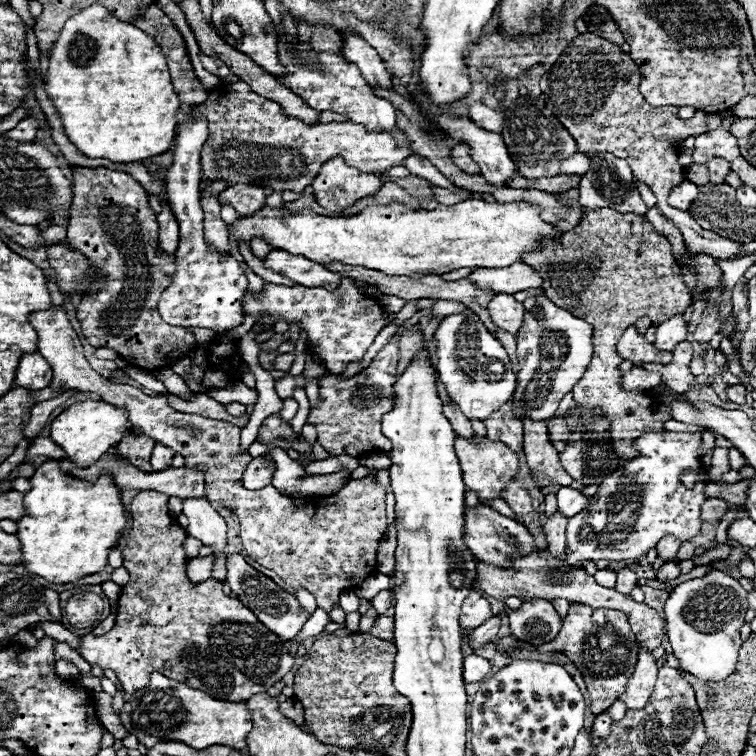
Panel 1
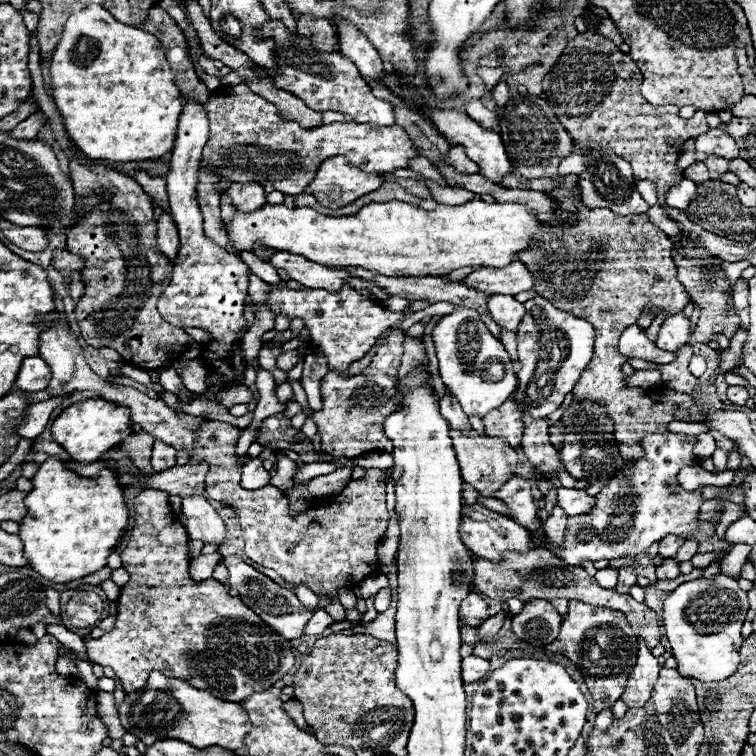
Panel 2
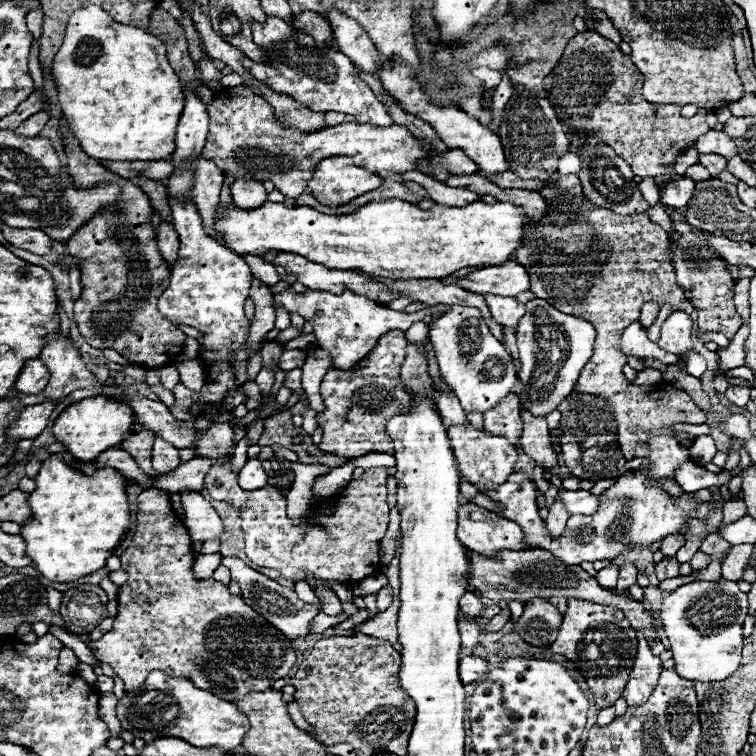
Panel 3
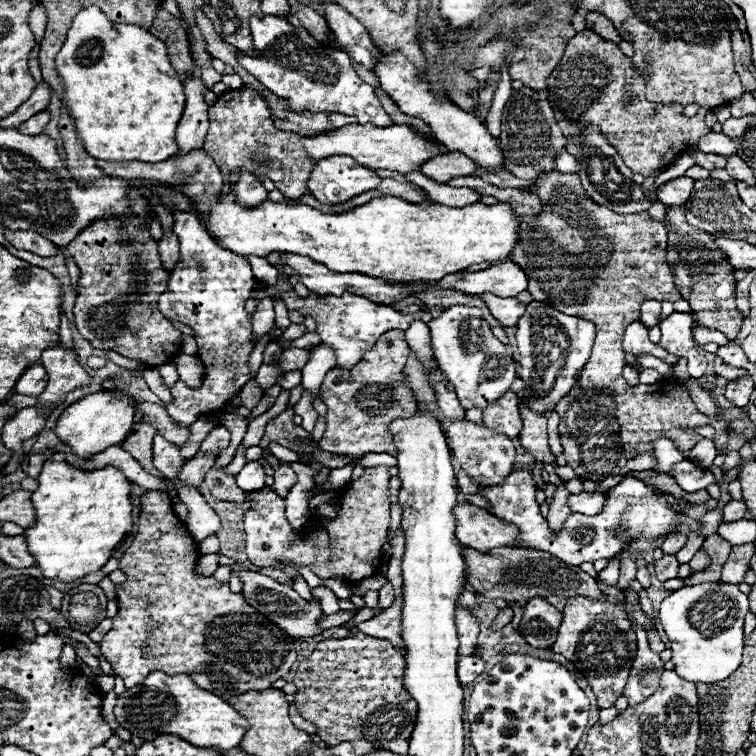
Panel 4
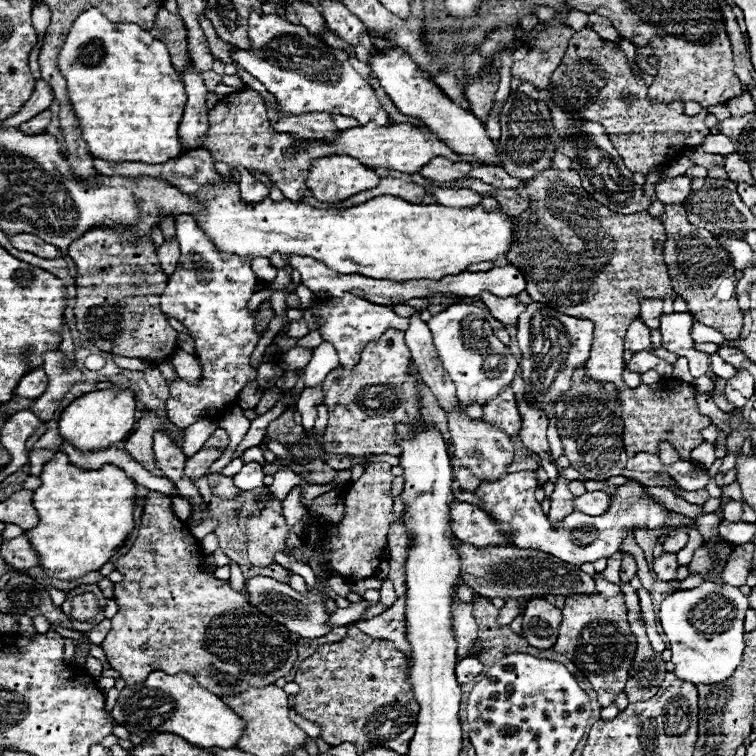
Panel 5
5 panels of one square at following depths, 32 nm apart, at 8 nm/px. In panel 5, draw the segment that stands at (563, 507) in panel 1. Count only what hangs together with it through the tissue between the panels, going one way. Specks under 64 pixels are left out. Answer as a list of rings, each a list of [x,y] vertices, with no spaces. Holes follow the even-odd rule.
[[[586,492],[582,496],[574,496],[574,510],[578,512],[584,512],[584,514],[590,514],[590,516],[600,516],[608,506],[610,494],[606,492]]]

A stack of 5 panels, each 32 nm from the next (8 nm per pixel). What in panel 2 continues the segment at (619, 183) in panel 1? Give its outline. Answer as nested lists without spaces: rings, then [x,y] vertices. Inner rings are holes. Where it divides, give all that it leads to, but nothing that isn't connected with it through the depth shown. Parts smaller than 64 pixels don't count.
[[[592,150],[592,152],[584,152],[584,156],[588,158],[588,170],[580,174],[580,196],[584,206],[590,208],[612,208],[616,214],[644,214],[650,206],[642,200],[642,196],[636,190],[634,184],[634,176],[632,176],[632,168],[626,160],[618,158],[616,154],[608,152],[608,150]]]

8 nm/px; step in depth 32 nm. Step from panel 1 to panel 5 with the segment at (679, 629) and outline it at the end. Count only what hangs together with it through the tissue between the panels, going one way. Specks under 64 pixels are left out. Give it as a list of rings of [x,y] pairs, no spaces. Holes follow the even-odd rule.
[[[702,582],[700,586],[692,590],[676,590],[674,594],[666,596],[660,604],[660,624],[664,628],[664,634],[670,640],[672,650],[672,664],[676,676],[680,680],[692,682],[692,684],[716,684],[734,674],[742,660],[744,650],[744,614],[748,610],[748,596],[744,596],[738,586],[730,584],[714,584],[714,582]]]

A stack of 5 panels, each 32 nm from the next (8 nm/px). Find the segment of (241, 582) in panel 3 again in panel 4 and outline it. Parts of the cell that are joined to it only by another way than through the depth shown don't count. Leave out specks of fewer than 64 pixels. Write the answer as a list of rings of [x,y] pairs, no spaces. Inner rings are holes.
[[[220,556],[220,564],[224,566],[230,566],[238,572],[240,580],[242,580],[242,596],[246,598],[248,604],[252,604],[260,614],[264,614],[268,620],[272,620],[278,628],[282,628],[284,632],[288,632],[288,636],[292,638],[298,638],[298,636],[316,636],[320,634],[320,630],[316,628],[316,620],[320,618],[322,614],[322,608],[320,608],[320,602],[314,600],[314,602],[306,602],[302,600],[290,586],[284,586],[284,584],[278,584],[276,580],[268,578],[268,576],[262,576],[258,572],[252,572],[248,568],[244,568],[240,562],[232,560],[232,558],[226,558],[226,556]]]

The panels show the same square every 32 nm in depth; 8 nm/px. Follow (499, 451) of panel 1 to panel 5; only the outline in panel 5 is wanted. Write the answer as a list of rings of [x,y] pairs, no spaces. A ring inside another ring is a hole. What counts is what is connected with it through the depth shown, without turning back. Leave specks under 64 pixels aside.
[[[454,412],[448,416],[448,428],[452,436],[452,448],[454,456],[462,462],[462,468],[468,468],[474,476],[478,476],[482,482],[498,480],[500,476],[508,474],[508,466],[514,462],[514,446],[510,436],[506,436],[502,430],[486,424],[484,420],[470,420],[466,412]]]

